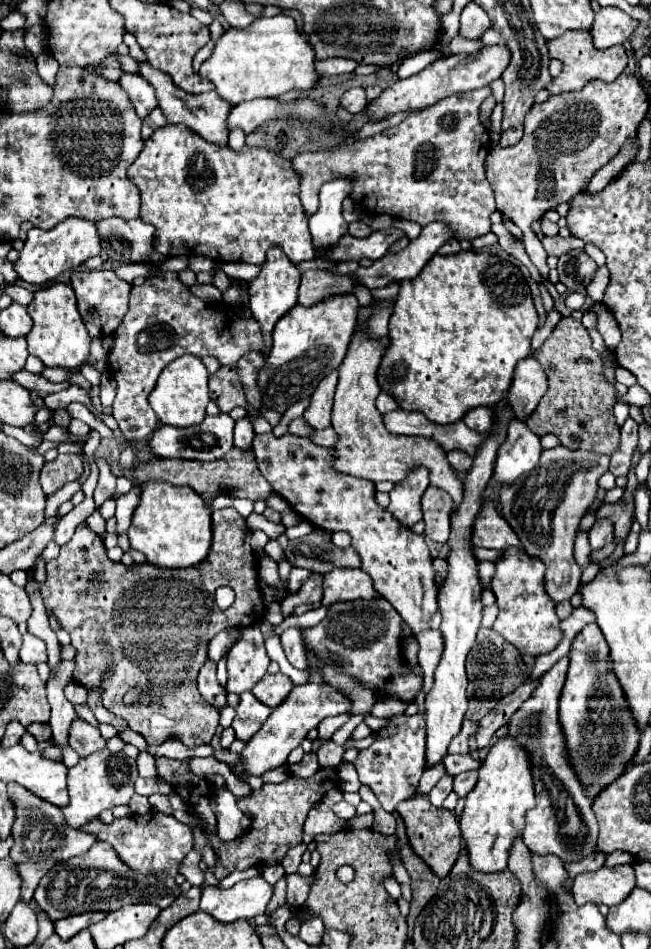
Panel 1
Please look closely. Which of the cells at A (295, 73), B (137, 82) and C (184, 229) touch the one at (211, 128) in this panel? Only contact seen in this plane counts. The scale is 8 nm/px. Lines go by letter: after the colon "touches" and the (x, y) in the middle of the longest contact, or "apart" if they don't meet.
A: touches (222, 98)
B: touches (153, 88)
C: touches (198, 135)

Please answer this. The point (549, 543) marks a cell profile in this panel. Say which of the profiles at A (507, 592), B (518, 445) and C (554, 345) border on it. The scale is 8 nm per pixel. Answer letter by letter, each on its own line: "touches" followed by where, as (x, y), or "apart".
A: touches (544, 575)
B: touches (537, 465)
C: touches (584, 451)

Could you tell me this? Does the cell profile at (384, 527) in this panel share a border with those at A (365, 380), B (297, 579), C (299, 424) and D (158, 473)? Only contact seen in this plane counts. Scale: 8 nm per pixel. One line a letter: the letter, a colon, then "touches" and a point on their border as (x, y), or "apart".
A: touches (347, 472)
B: apart
C: touches (297, 434)
D: touches (261, 472)

